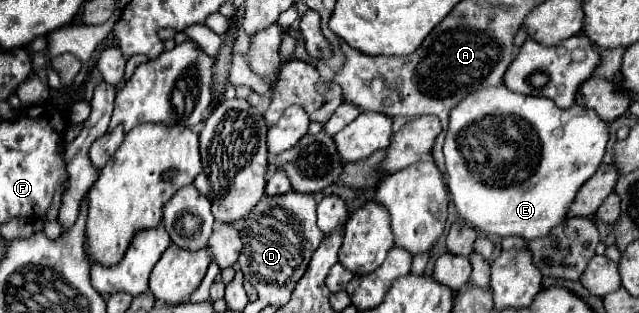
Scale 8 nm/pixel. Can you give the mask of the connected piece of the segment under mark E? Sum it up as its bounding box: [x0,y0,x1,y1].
[443,84,609,242]

